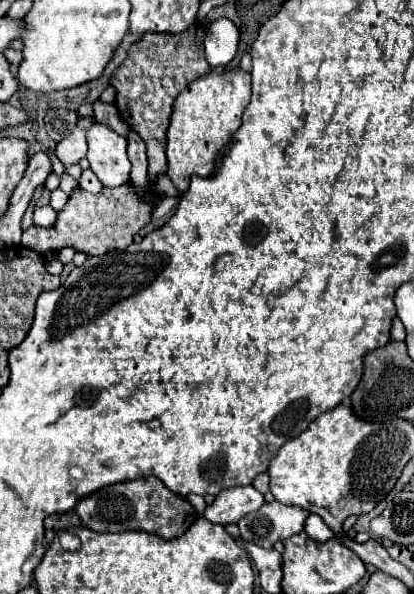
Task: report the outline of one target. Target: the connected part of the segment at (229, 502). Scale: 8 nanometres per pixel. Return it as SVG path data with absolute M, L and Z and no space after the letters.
M254 486L230 488L220 492L216 500L204 510L204 518L214 524L228 524L238 522L248 512L254 512L264 504L264 496Z

